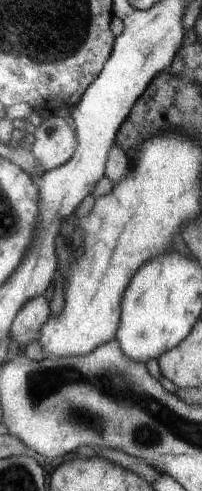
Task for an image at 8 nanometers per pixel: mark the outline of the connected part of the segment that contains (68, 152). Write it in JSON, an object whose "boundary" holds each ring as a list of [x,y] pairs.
{"boundary":[[[53,115],[37,126],[34,144],[30,147],[40,164],[47,169],[68,162],[77,147],[77,134],[64,115]]]}

